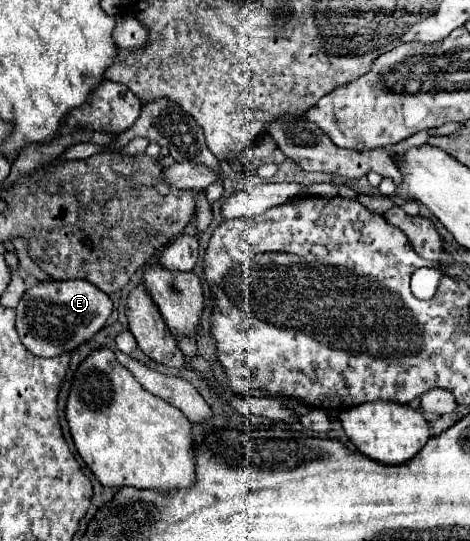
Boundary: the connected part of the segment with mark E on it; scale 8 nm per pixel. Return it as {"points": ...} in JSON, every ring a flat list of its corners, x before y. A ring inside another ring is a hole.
{"points":[[49,281,27,289,17,305,17,333,21,343,37,357,57,357,89,341,109,319,113,301,99,287,83,281]]}

